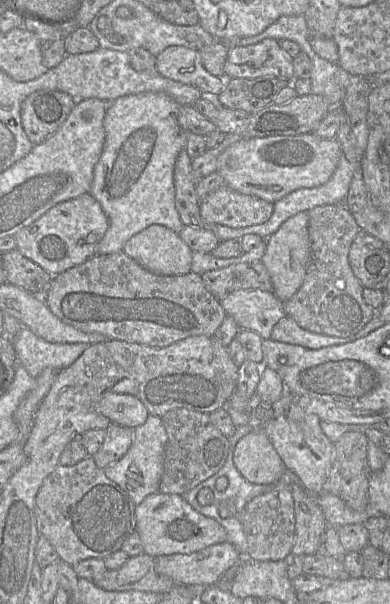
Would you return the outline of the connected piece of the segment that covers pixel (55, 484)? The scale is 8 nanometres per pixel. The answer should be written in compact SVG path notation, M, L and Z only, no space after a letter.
M92 456L72 466L58 465L44 480L35 500L38 531L58 553L59 560L74 565L88 558L104 558L121 549L124 541L136 530L136 505L120 486L104 475Z

